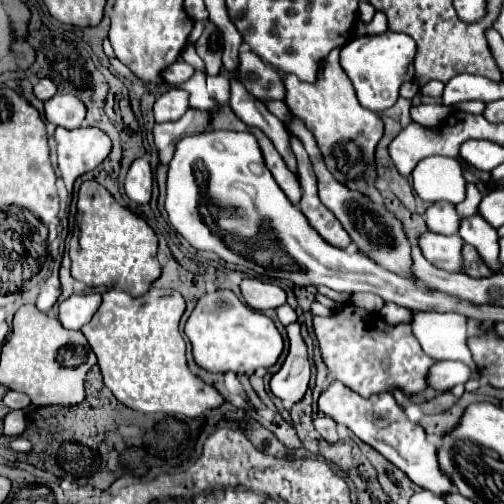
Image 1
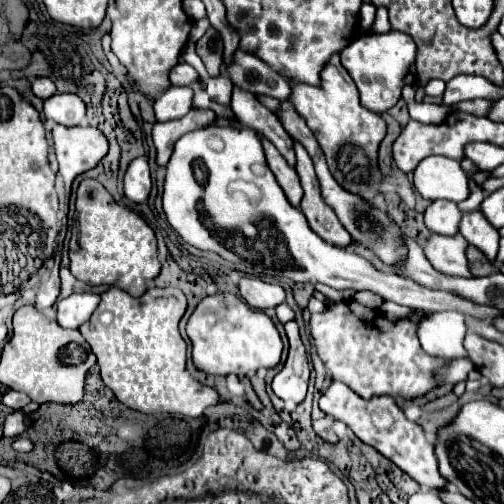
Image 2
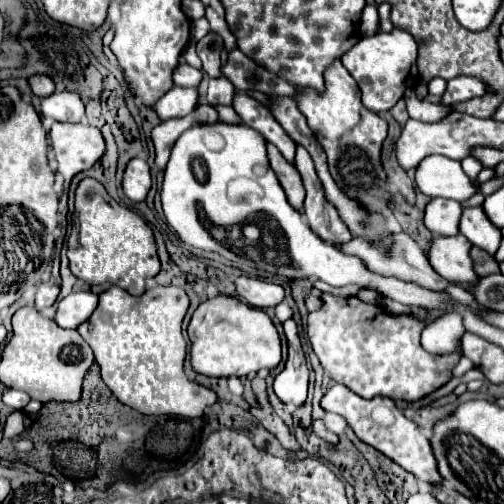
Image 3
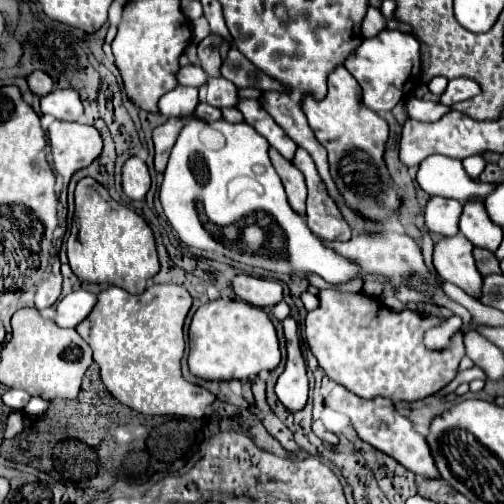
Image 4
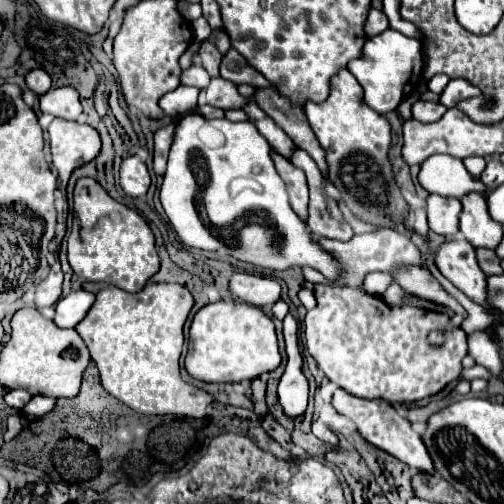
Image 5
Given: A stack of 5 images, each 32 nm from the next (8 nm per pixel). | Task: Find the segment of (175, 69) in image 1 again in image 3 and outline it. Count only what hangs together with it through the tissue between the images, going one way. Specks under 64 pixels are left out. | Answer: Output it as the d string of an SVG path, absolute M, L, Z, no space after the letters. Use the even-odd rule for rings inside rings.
M182 64L176 68L174 74L174 84L176 86L200 86L202 82L202 72L198 68L192 68L190 64Z

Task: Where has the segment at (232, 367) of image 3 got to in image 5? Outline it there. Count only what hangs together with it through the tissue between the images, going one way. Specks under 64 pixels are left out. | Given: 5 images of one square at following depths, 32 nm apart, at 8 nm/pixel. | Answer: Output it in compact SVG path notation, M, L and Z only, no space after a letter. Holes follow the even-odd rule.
M214 302L200 308L190 328L190 352L186 354L186 372L202 382L234 384L254 380L262 372L272 372L280 366L280 350L272 320L256 306ZM232 380L232 382L224 382Z

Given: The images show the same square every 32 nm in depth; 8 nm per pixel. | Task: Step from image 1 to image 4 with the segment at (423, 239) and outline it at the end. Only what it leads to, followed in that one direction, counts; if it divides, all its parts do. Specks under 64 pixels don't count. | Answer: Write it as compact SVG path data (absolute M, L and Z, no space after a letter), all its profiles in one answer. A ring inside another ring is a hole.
M462 236L444 238L434 246L434 266L440 276L458 288L462 288L468 296L480 300L484 276L480 276L474 256L474 246Z

